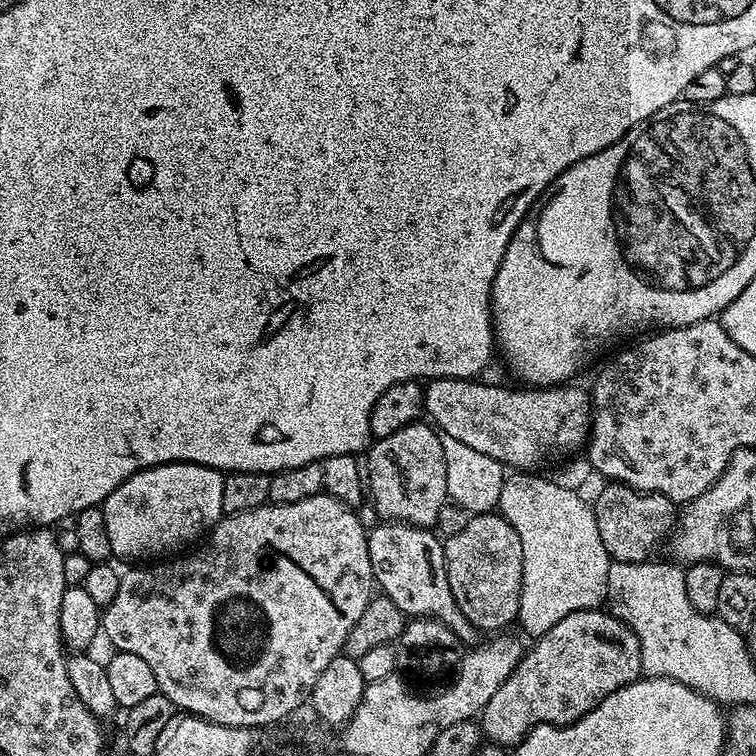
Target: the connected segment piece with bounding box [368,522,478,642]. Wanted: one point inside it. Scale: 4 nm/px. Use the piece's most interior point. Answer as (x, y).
(408, 565)

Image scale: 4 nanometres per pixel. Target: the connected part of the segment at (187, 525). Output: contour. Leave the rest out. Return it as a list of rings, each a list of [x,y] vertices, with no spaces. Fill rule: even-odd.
[[[159,464],[157,468],[143,468],[122,482],[103,502],[106,518],[106,535],[110,538],[110,550],[115,559],[128,562],[152,562],[181,551],[183,544],[199,541],[224,516],[222,510],[222,482],[225,473],[219,468],[207,468],[201,464]]]

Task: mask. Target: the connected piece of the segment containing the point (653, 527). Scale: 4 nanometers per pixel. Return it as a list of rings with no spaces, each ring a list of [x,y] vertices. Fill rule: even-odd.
[[[619,482],[605,483],[605,488],[597,494],[594,499],[594,511],[598,522],[598,534],[602,537],[602,546],[606,546],[609,557],[612,560],[622,562],[634,562],[643,564],[653,559],[652,551],[660,543],[667,541],[671,537],[678,523],[678,508],[672,503],[670,498],[666,498],[657,492],[640,492],[628,484]]]

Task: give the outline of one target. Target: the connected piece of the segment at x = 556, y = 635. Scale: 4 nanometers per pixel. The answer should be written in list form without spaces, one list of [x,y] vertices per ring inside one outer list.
[[[607,610],[570,614],[533,644],[478,717],[481,733],[496,744],[515,746],[539,724],[572,724],[614,690],[642,676],[642,654],[634,630]]]

